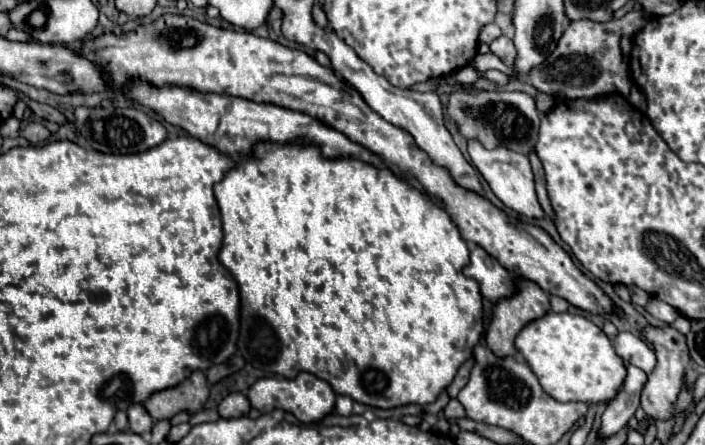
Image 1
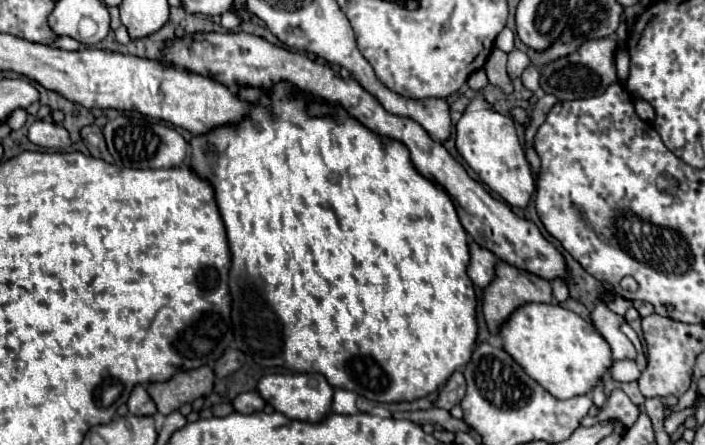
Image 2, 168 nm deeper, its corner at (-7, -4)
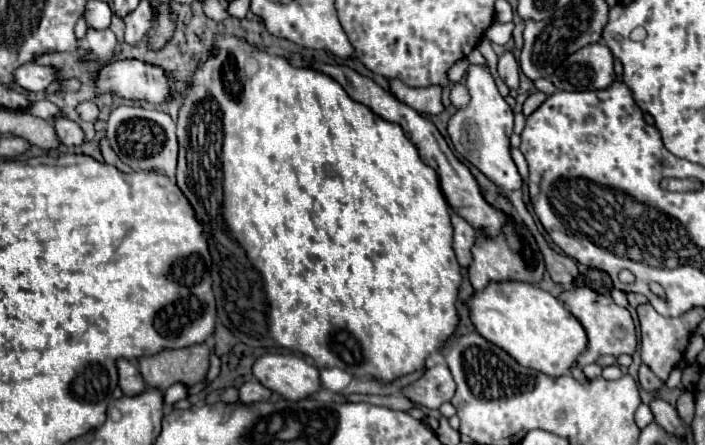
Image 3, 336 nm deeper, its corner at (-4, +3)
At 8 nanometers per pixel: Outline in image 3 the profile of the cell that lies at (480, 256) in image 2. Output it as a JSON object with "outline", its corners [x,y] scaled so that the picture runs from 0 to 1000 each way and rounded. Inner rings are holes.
{"outline":[[[640,476],[640,508],[643,508],[643,566],[648,575],[648,589],[657,602],[662,602],[668,593],[668,553],[674,548],[677,521],[662,494],[657,494],[645,476]]]}

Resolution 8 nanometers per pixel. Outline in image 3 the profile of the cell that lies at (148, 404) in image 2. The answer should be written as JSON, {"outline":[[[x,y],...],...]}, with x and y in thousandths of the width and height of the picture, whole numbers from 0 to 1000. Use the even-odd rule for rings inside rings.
{"outline":[[[169,804],[166,809],[166,831],[169,831],[169,867],[172,867],[174,885],[189,890],[191,881],[203,881],[206,858],[203,858],[203,845],[194,831],[194,818],[191,813]]]}

